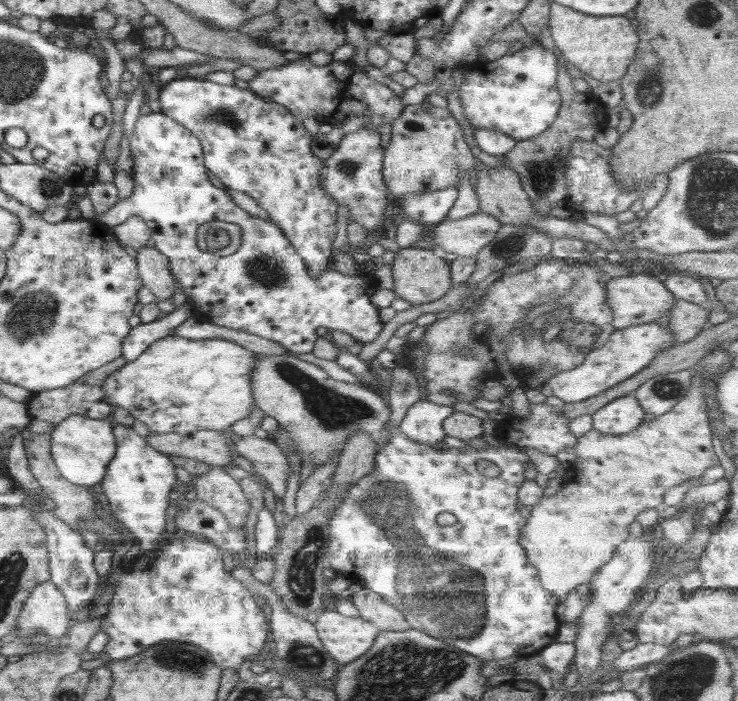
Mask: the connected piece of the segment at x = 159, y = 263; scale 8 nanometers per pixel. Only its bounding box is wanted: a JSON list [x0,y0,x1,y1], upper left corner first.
[137,244,177,301]

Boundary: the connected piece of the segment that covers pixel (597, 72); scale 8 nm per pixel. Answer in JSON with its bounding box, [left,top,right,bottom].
[550,1,639,83]

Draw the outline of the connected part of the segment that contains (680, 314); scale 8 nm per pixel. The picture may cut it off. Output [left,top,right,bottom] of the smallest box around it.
[669,299,709,345]

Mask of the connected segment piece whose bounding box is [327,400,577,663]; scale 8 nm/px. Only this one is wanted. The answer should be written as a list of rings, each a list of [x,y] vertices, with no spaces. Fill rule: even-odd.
[[[536,400],[531,401],[530,409],[531,413],[528,416],[518,417],[510,414],[500,423],[500,425],[504,425],[504,428],[500,428],[500,430],[506,430],[507,439],[505,442],[488,439],[487,446],[478,449],[468,445],[464,450],[443,445],[430,448],[430,446],[424,446],[424,444],[418,444],[418,442],[410,440],[404,432],[400,432],[399,426],[396,426],[390,440],[388,440],[388,444],[384,448],[377,450],[374,468],[364,478],[356,480],[350,486],[350,490],[344,494],[344,502],[334,510],[334,516],[328,522],[330,544],[328,544],[327,559],[329,567],[338,571],[342,576],[347,576],[352,581],[372,590],[374,593],[380,594],[391,606],[394,606],[403,614],[412,628],[424,631],[431,638],[436,638],[445,644],[451,645],[457,650],[471,655],[476,660],[480,660],[482,663],[502,660],[502,658],[515,655],[540,654],[546,646],[556,642],[560,625],[555,614],[555,609],[560,604],[558,598],[541,586],[536,568],[528,562],[528,556],[526,556],[524,548],[518,542],[518,531],[520,531],[520,527],[524,526],[527,519],[520,514],[516,503],[518,502],[518,489],[525,481],[524,472],[526,466],[528,464],[528,468],[533,467],[532,460],[526,455],[527,448],[536,448],[540,452],[556,455],[563,448],[573,447],[577,438],[568,428],[570,420],[564,418],[559,409],[545,403],[538,403]],[[478,460],[490,460],[490,462],[496,464],[500,468],[500,475],[486,477],[478,473],[476,470]],[[442,512],[451,512],[456,516],[457,522],[450,527],[439,525],[436,522],[436,516],[442,514]]]

